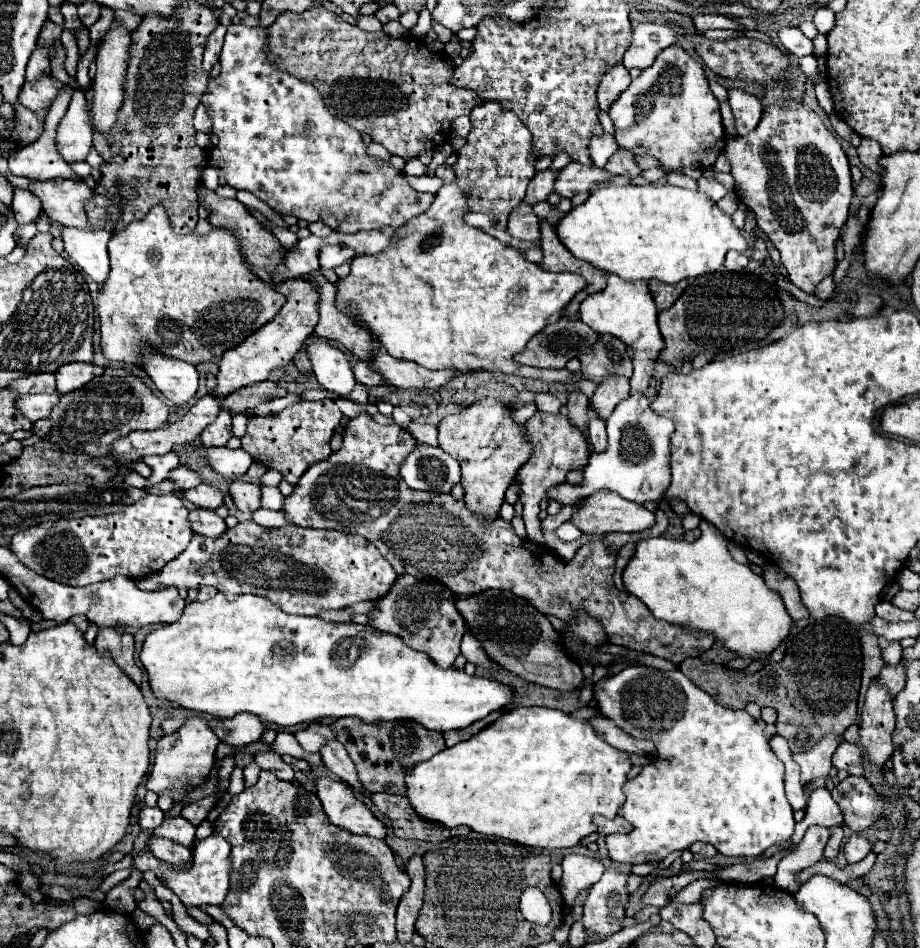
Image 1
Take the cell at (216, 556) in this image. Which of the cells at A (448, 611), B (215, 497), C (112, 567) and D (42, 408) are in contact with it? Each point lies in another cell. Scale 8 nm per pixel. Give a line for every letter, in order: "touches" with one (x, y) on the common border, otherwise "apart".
A: touches (388, 590)
B: apart
C: touches (168, 562)
D: apart

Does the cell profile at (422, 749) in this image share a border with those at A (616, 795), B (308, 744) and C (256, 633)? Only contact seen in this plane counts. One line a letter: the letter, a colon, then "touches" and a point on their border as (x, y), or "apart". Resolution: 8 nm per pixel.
A: touches (414, 765)
B: touches (333, 731)
C: touches (391, 719)

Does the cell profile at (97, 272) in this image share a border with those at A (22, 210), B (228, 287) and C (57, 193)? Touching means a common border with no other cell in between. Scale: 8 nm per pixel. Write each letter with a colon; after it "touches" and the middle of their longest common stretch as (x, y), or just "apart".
A: apart
B: touches (109, 260)
C: touches (77, 227)

